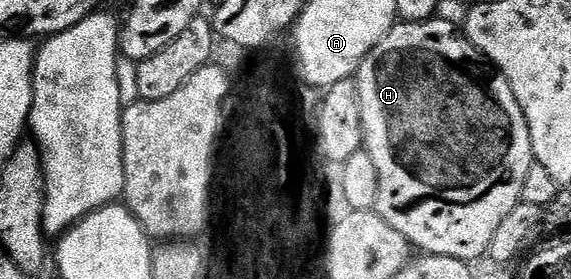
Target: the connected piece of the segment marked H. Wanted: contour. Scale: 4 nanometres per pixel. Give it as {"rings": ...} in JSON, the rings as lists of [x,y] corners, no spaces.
{"rings":[[[436,16],[428,22],[402,22],[398,21],[385,39],[370,51],[355,75],[355,81],[359,88],[359,108],[363,120],[363,132],[365,133],[364,153],[375,160],[375,172],[379,176],[379,192],[377,193],[377,215],[395,232],[403,232],[410,247],[419,249],[425,254],[438,254],[439,256],[451,256],[455,260],[463,260],[472,263],[473,258],[484,255],[491,244],[491,236],[503,224],[507,212],[515,208],[521,201],[523,192],[523,180],[527,180],[527,172],[535,164],[533,149],[531,148],[531,132],[527,128],[527,120],[523,116],[523,108],[519,108],[519,100],[515,100],[515,92],[511,92],[511,84],[500,74],[497,67],[485,57],[481,51],[470,44],[464,33],[459,32],[458,27],[439,20]]]}

